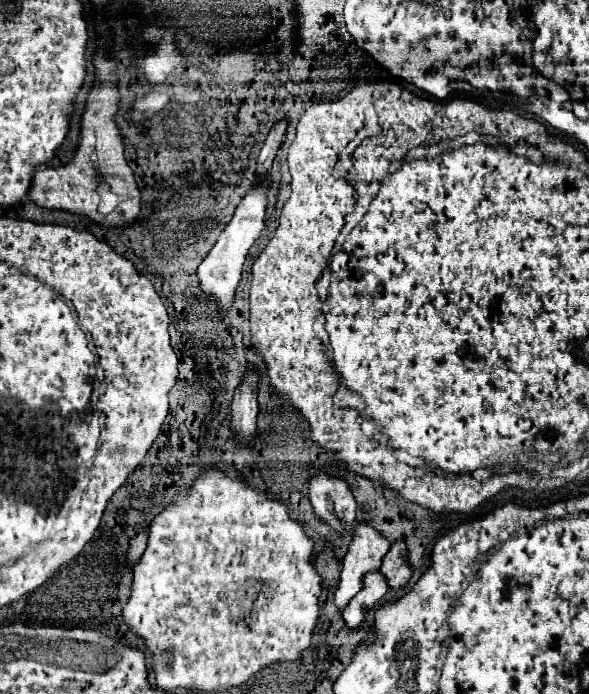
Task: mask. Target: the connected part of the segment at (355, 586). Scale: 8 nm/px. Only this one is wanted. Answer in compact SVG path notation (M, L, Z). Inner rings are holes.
M359 521L355 525L353 541L349 543L349 551L341 563L341 579L335 591L335 605L343 609L349 599L361 589L361 577L381 567L381 559L389 551L391 543L383 537L371 523Z

